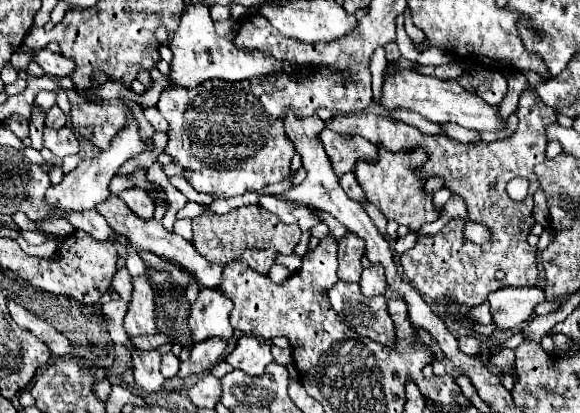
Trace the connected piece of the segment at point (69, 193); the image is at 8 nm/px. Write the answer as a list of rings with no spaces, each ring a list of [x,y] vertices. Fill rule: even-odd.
[[[131,113],[129,121],[125,121],[123,129],[117,133],[117,137],[113,137],[109,149],[101,151],[101,155],[97,159],[83,159],[73,169],[73,173],[69,173],[69,175],[63,177],[63,181],[59,185],[49,187],[47,201],[49,201],[49,205],[57,207],[57,211],[51,215],[51,219],[61,217],[65,211],[87,211],[87,209],[93,209],[97,203],[105,201],[111,195],[109,185],[111,185],[111,179],[119,173],[119,167],[127,159],[133,159],[135,155],[139,155],[143,151],[147,151],[147,143],[141,139],[141,135],[139,135],[139,121]]]

